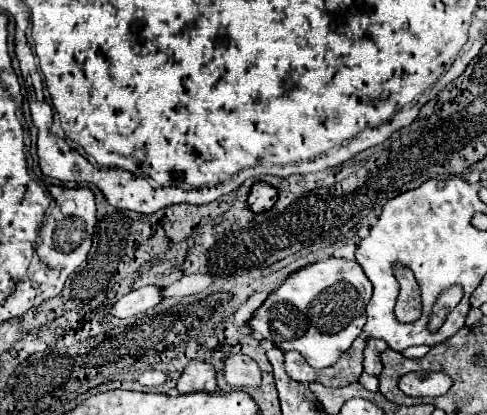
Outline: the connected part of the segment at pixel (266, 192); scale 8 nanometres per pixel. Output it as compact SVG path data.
M255 182L249 194L249 208L257 214L257 212L265 212L269 208L273 208L273 204L277 202L277 190L267 184L267 182Z

